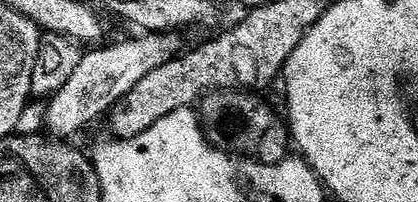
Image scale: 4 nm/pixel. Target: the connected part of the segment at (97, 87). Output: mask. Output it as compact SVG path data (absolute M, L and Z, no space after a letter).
M144 32L137 36L141 37L109 45L103 49L95 47L83 55L81 63L73 72L73 77L48 102L50 104L47 111L47 125L50 129L48 132L54 138L64 141L74 138L73 135L101 115L106 116L137 83L157 67L166 65L181 55L187 45L178 32Z

